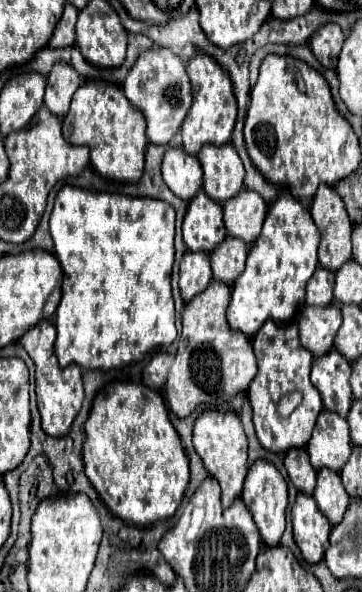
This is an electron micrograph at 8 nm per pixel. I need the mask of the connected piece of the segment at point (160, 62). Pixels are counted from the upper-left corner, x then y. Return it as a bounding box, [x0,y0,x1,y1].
[123,50,191,144]

